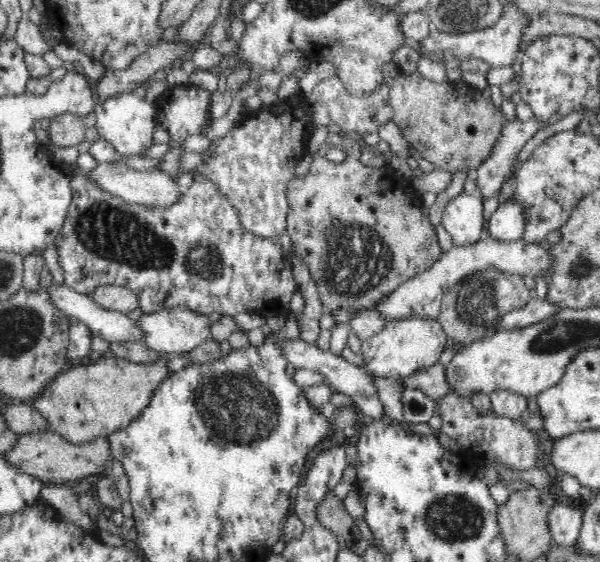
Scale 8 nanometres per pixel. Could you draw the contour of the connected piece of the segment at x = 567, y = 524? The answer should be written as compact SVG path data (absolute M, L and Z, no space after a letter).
M556 504L548 515L551 542L555 545L573 545L578 540L582 527L582 514L579 505Z

